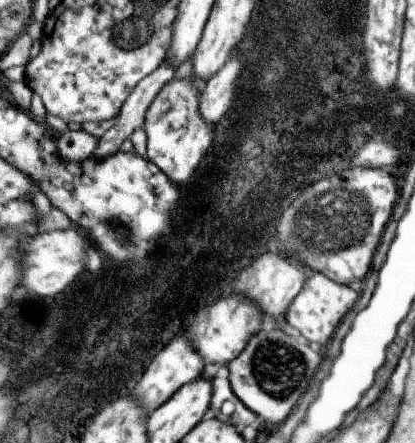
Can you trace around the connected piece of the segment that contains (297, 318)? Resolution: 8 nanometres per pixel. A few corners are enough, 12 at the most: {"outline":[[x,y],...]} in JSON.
{"outline":[[310,275],[285,315],[322,349],[354,305],[352,287]]}

